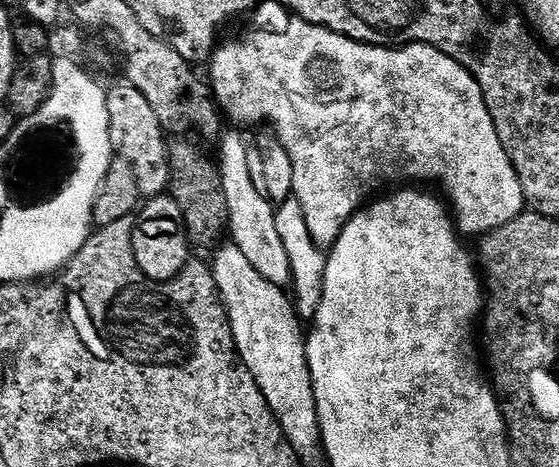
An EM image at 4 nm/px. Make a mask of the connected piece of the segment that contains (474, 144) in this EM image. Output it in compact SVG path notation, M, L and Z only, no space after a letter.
M294 19L292 23L289 32L249 32L245 40L233 40L230 44L222 43L212 53L211 63L208 65L208 68L210 67L208 79L211 81L211 91L214 100L217 101L218 109L228 119L230 116L237 124L261 124L264 120L269 120L270 126L277 128L276 139L281 141L287 154L291 154L295 198L303 206L303 218L307 222L307 230L311 230L311 238L319 247L323 250L332 249L345 224L362 207L361 199L364 196L376 197L384 193L381 192L384 188L392 189L394 187L392 184L396 180L402 180L400 183L405 186L433 186L429 184L437 183L442 188L440 191L447 197L447 204L455 217L458 233L465 238L484 237L485 233L493 232L499 226L507 226L507 222L511 222L526 211L527 205L523 186L519 182L519 174L499 138L481 84L455 57L440 52L430 44L406 44L395 48L384 48L374 44L361 44L357 40L347 38L342 32L332 32L329 28L315 26L305 20Z

